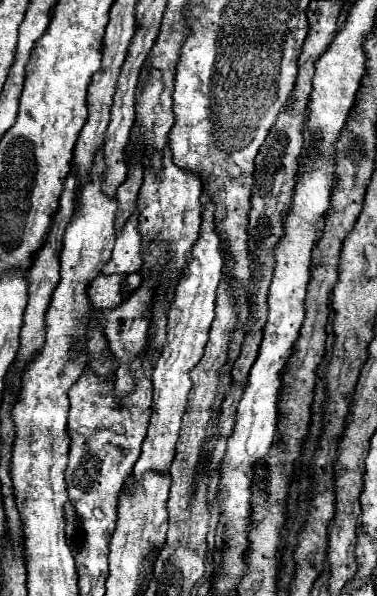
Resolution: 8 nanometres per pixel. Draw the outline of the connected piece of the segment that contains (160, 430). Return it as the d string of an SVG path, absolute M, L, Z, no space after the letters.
M207 201L205 213L203 213L203 223L201 223L201 233L199 233L197 243L193 245L193 251L191 251L193 255L191 255L187 273L175 287L175 295L173 295L171 309L169 309L169 329L167 329L165 349L161 349L161 357L155 363L153 377L151 377L151 381L153 381L151 421L149 421L147 437L143 439L143 445L141 445L139 461L133 467L133 475L137 479L141 479L147 469L159 471L159 473L169 471L169 465L175 455L175 443L179 439L181 417L185 413L187 393L191 389L191 379L187 373L203 357L203 349L209 339L209 327L215 317L215 291L223 277L223 273L221 273L223 255L221 255L219 235L215 231L213 213L215 213L215 207L211 201Z

